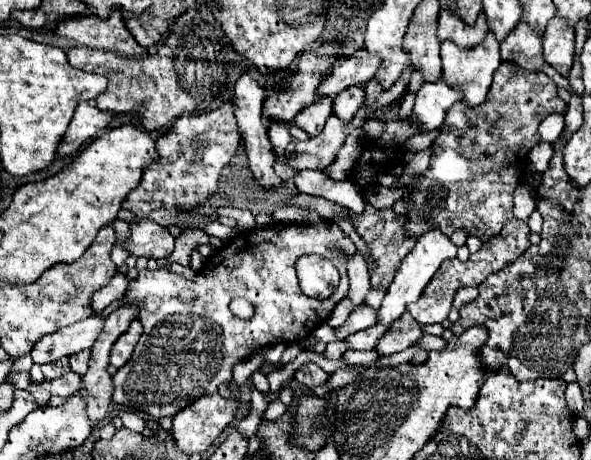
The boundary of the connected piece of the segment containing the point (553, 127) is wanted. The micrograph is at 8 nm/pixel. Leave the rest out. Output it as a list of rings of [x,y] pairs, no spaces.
[[[551,114],[543,120],[543,124],[539,126],[539,134],[541,134],[541,140],[545,142],[555,142],[559,138],[559,134],[563,132],[563,116],[561,114]]]

